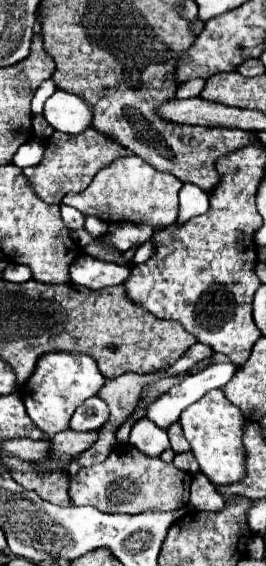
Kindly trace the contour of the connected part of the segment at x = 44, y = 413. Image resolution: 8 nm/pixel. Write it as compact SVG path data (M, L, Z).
M55 351L55 353L43 355L37 361L33 375L21 387L21 395L23 395L23 403L25 403L27 413L33 419L33 423L47 437L53 437L55 433L65 431L69 427L69 419L71 419L73 411L85 399L97 395L99 389L103 387L103 383L105 383L105 377L101 375L97 361L91 355Z

